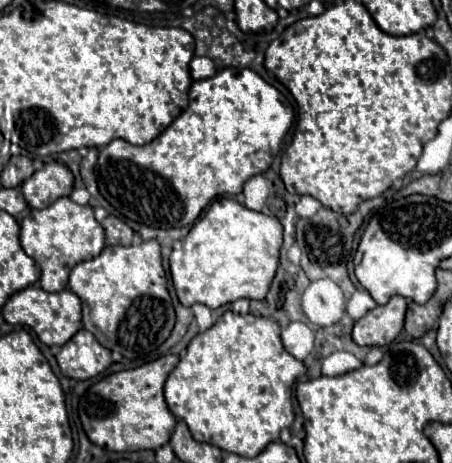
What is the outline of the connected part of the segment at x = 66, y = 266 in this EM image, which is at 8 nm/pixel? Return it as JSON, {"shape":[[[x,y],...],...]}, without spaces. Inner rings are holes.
{"shape":[[[60,197],[46,209],[30,211],[30,215],[20,223],[20,243],[42,269],[42,289],[62,291],[68,285],[72,267],[80,261],[94,259],[106,247],[106,235],[102,225],[94,219],[94,211],[90,205],[78,205],[70,197]]]}

